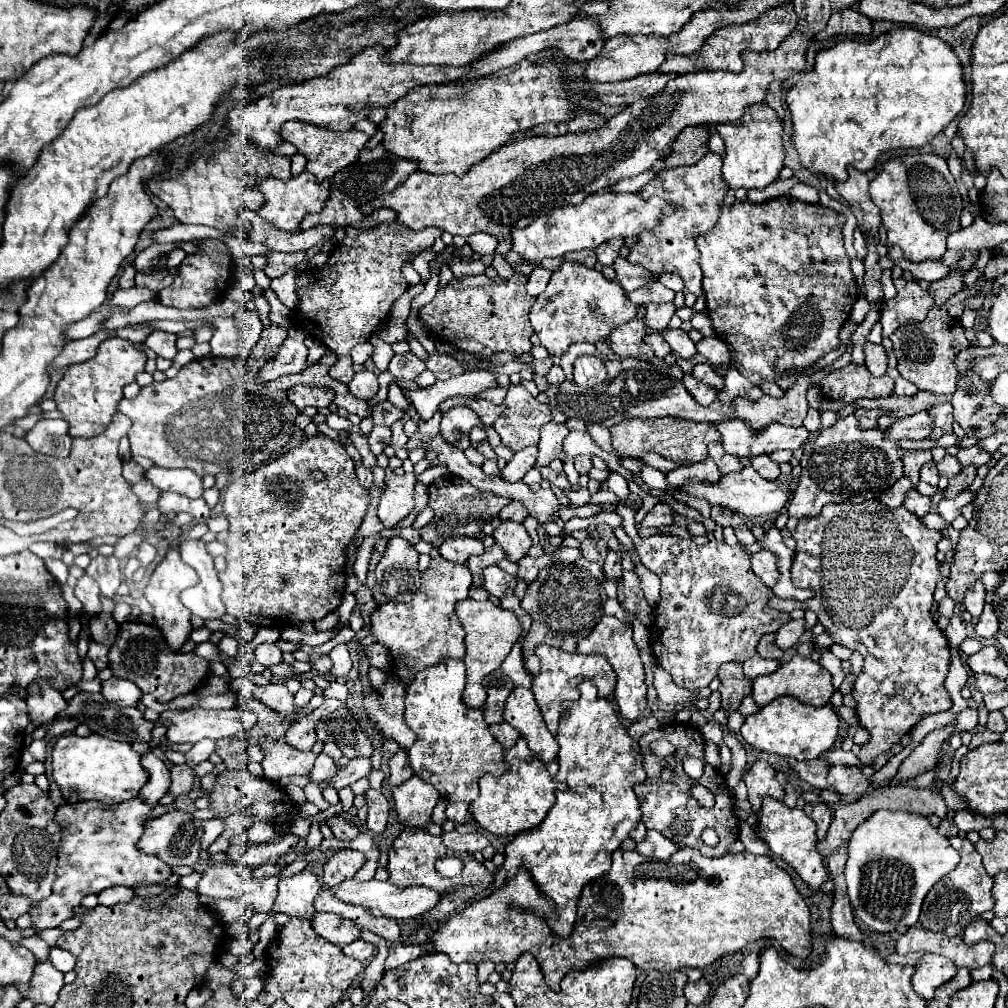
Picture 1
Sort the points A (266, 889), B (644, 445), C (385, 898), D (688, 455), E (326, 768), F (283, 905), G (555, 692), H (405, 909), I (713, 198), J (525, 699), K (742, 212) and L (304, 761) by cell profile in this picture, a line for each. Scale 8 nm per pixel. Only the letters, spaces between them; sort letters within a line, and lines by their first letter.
A
B D
C H
E
F
G
I
J
K
L

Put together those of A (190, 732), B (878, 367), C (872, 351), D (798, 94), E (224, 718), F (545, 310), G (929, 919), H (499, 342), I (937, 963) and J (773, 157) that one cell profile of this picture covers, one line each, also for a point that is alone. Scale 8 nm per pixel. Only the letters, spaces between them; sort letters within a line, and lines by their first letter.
A E
B C
D
F
G
H
I
J

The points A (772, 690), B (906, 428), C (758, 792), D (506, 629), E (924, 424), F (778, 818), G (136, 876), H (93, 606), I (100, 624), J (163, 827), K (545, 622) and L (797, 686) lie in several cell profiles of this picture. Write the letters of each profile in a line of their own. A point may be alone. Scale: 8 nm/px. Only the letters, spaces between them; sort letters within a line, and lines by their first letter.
A L
B E
C
D
F
G
H
I
J
K

